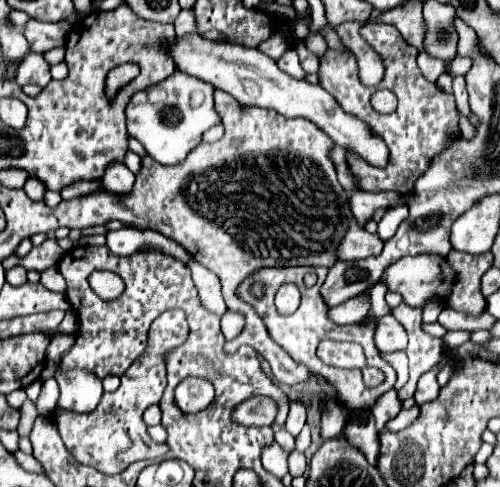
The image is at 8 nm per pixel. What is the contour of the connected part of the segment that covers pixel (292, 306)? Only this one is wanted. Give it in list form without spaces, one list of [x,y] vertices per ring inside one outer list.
[[[295,284],[282,285],[275,295],[277,310],[285,315],[294,313],[299,307],[301,294]]]

